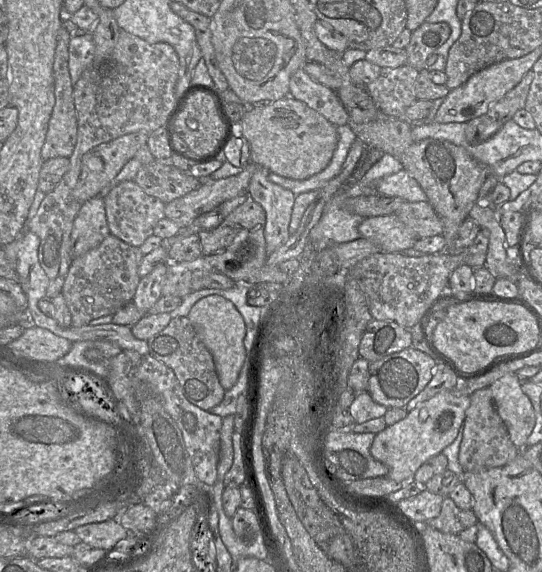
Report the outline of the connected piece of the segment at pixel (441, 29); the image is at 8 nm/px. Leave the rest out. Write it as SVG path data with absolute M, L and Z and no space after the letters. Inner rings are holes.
M424 22L411 32L410 42L406 47L407 64L420 71L426 68L426 60L445 41L451 33L450 26L445 22Z

